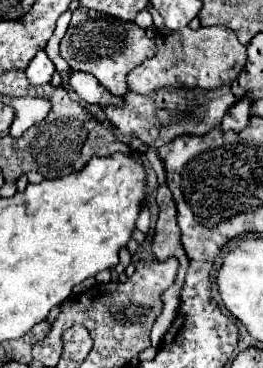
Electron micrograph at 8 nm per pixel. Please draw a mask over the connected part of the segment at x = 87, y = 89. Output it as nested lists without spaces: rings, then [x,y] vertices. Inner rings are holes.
[[[71,72],[69,86],[87,104],[95,104],[103,108],[103,106],[119,106],[123,102],[119,96],[111,96],[107,88],[99,86],[99,82],[91,74],[85,74],[85,72]]]

